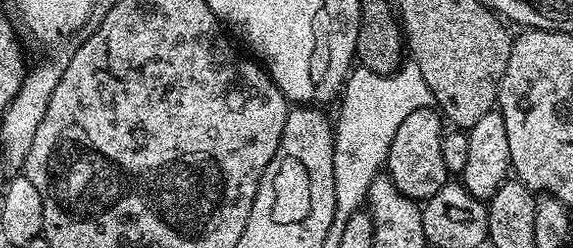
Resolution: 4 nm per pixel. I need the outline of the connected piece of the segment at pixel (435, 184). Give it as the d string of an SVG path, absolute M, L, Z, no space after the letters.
M426 106L417 108L405 116L405 120L397 128L397 136L393 136L393 144L389 144L385 163L386 177L405 196L414 198L422 204L440 190L449 181L445 168L445 159L441 157L441 140L445 133L445 119L438 109Z

